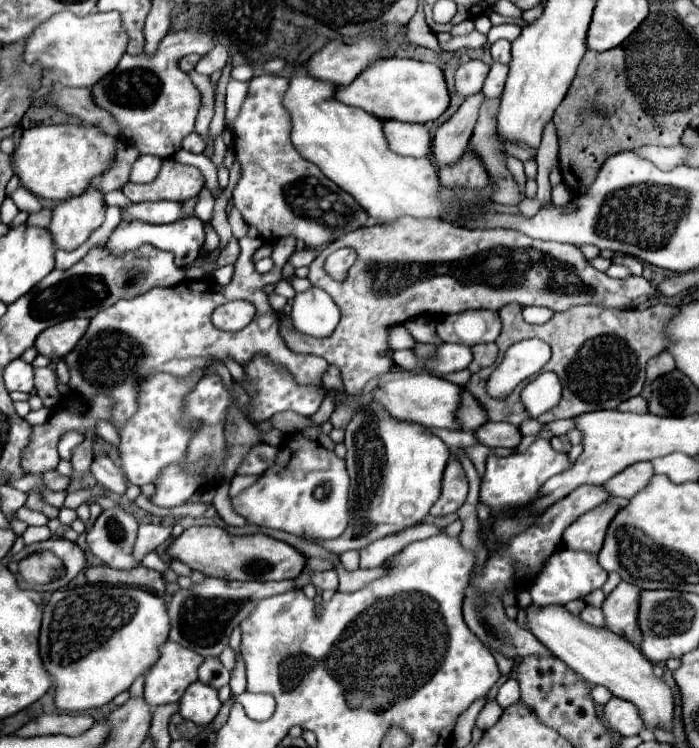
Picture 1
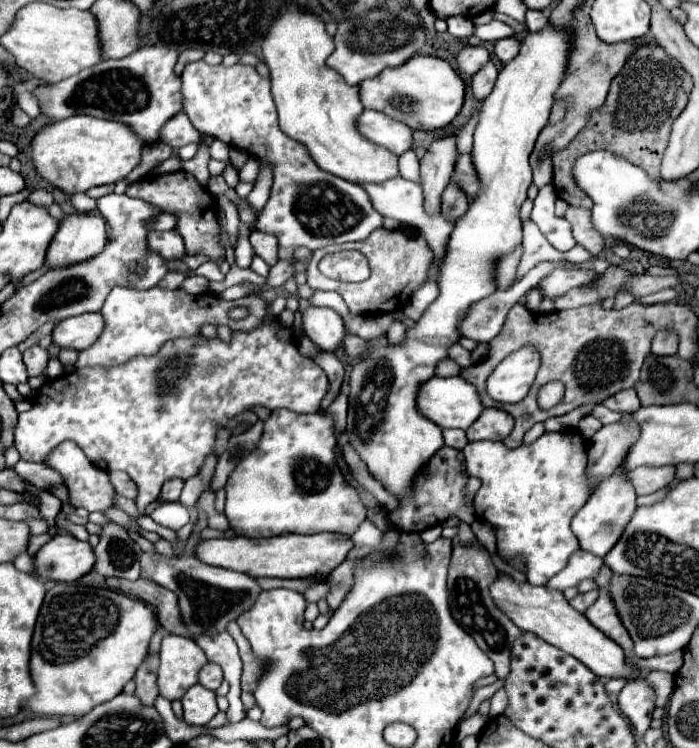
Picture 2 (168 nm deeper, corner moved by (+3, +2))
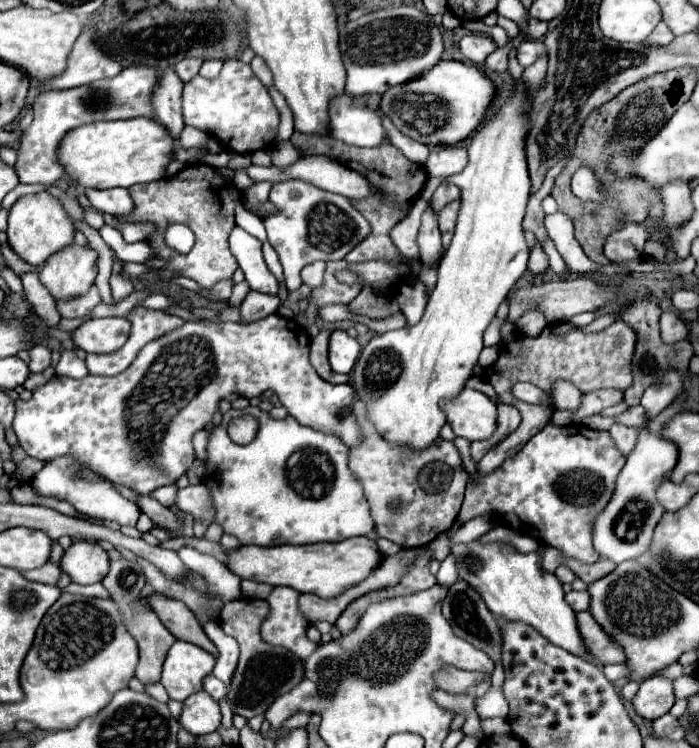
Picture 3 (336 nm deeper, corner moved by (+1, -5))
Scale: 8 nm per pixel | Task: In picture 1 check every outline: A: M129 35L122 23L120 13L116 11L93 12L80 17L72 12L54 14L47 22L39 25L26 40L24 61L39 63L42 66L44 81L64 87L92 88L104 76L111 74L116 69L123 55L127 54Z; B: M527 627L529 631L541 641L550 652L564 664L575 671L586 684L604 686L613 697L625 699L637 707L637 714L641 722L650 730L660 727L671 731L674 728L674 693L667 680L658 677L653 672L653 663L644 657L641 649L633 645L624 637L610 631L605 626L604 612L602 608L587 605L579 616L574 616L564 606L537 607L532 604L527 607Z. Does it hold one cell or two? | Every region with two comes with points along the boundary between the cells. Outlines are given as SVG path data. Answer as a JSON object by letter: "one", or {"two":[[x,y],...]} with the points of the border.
{"A":"one","B":{"two":[[578,616],[590,625],[604,626]]}}

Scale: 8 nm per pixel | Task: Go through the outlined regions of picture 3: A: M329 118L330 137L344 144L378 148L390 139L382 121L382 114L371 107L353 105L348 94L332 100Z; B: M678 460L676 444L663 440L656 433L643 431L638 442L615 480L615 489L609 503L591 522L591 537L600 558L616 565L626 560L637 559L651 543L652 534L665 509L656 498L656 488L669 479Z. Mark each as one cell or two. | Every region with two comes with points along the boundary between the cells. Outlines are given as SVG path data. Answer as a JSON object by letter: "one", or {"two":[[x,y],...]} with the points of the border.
{"A":"one","B":"one"}

